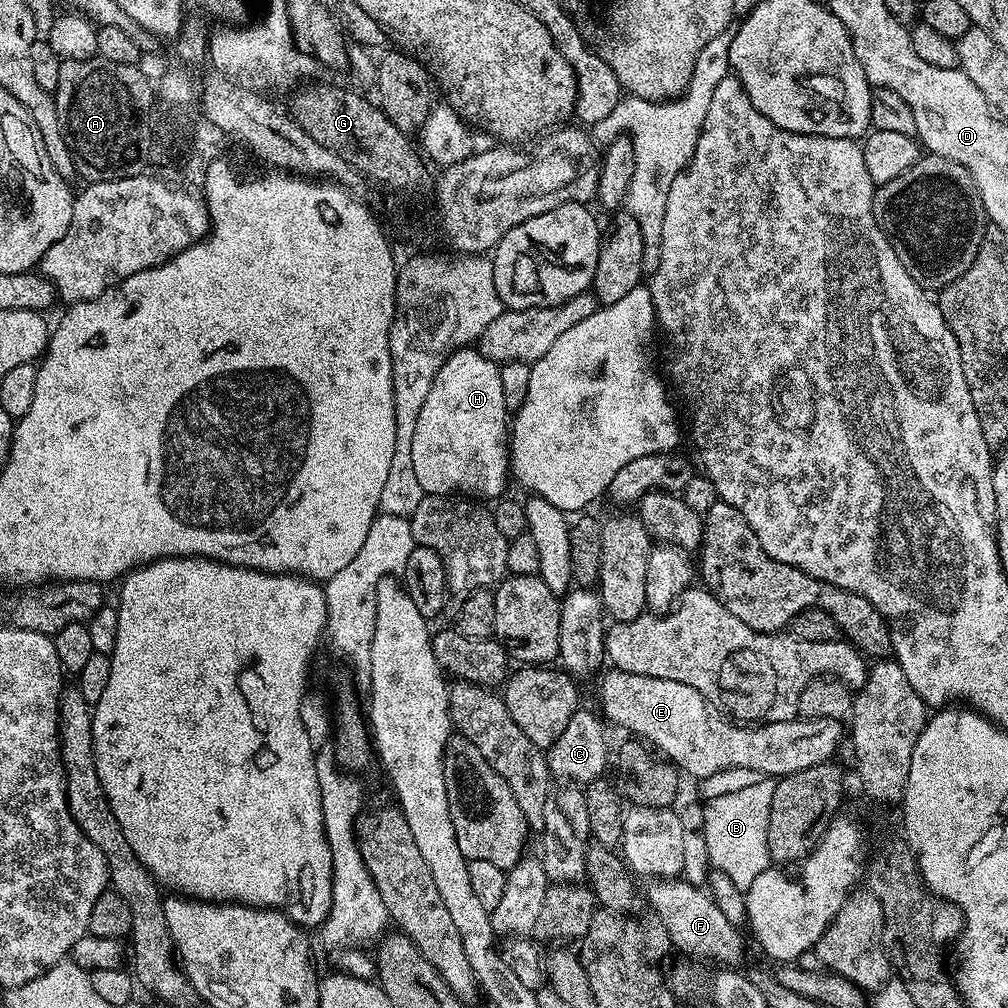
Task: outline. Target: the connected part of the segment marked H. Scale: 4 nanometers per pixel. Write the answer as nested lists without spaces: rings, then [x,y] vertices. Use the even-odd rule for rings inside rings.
[[[460,346],[445,358],[444,365],[438,370],[434,386],[430,386],[430,394],[426,394],[422,410],[418,410],[418,422],[410,430],[412,440],[407,441],[410,458],[414,458],[414,474],[427,495],[463,494],[468,498],[505,495],[504,483],[510,480],[510,413],[502,394],[500,367],[475,347]]]

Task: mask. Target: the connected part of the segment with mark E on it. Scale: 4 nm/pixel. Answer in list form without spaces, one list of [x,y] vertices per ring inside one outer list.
[[[615,666],[609,669],[609,672],[600,680],[601,709],[599,708],[599,711],[603,719],[613,720],[618,727],[629,728],[634,735],[649,740],[660,751],[657,753],[675,765],[685,777],[703,778],[723,768],[758,770],[761,777],[789,776],[815,764],[829,763],[835,757],[838,746],[846,740],[845,725],[834,718],[818,718],[817,720],[797,718],[786,722],[757,723],[755,727],[745,726],[721,714],[705,696],[698,690],[694,690],[694,686],[686,686],[686,682],[670,682],[666,678],[630,674]]]

